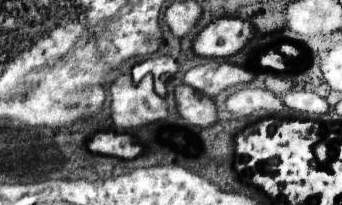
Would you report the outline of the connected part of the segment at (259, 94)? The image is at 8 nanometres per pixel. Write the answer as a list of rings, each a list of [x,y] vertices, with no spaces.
[[[238,89],[226,99],[226,107],[230,113],[236,113],[240,117],[250,117],[258,109],[266,109],[270,113],[278,113],[284,105],[280,97],[270,93],[268,89]]]

